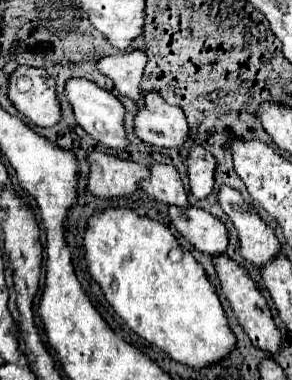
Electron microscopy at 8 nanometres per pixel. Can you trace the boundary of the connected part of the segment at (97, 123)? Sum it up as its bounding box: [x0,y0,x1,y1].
[66,79,128,151]

